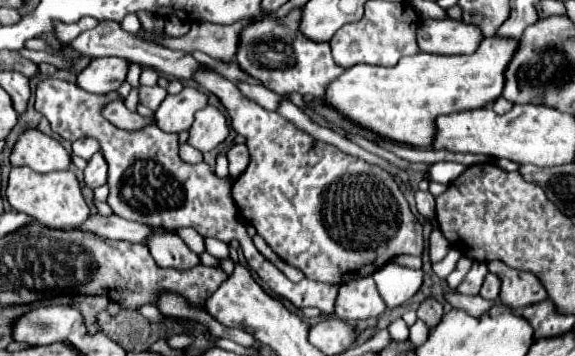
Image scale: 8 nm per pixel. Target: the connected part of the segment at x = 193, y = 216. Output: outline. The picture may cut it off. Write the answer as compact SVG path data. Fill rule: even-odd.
M44 79L36 87L34 107L50 121L52 131L58 133L62 139L74 143L82 137L94 137L100 143L100 151L108 163L108 205L116 215L152 227L164 227L172 231L180 227L194 227L204 237L218 237L224 241L236 239L250 269L254 269L276 295L286 297L288 301L292 301L294 307L318 307L322 313L334 313L338 285L322 285L310 279L302 279L300 283L288 281L282 271L278 271L258 253L246 229L240 227L238 221L234 221L236 205L230 193L232 183L224 183L222 179L218 179L212 171L208 171L206 163L190 165L182 161L178 155L176 133L166 133L156 125L148 125L146 129L128 133L110 125L110 121L102 117L102 109L114 99L120 99L118 91L92 95L78 89L74 83Z

